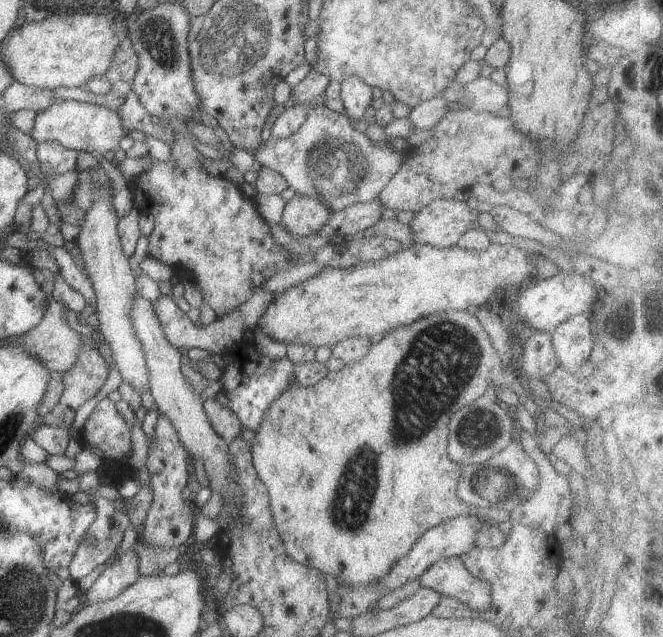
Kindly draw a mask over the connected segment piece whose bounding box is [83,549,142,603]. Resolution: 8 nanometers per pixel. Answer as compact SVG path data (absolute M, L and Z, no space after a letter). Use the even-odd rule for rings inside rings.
M133 549L120 553L111 564L85 592L85 602L98 603L114 599L142 576L139 572L139 559Z

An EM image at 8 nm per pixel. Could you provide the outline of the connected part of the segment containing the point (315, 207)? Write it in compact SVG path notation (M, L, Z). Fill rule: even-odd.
M296 194L284 208L282 226L295 239L306 239L323 228L330 216L330 208L320 198Z

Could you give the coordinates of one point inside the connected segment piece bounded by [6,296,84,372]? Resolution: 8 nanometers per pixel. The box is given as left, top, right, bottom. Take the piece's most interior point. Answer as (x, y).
(53, 342)

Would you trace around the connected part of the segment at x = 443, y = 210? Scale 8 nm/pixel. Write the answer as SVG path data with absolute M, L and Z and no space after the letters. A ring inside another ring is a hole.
M439 199L424 206L414 219L408 224L410 226L413 242L422 245L431 245L438 249L455 247L457 240L462 237L478 220L480 214L475 208L471 208L467 202L459 202L454 199Z

